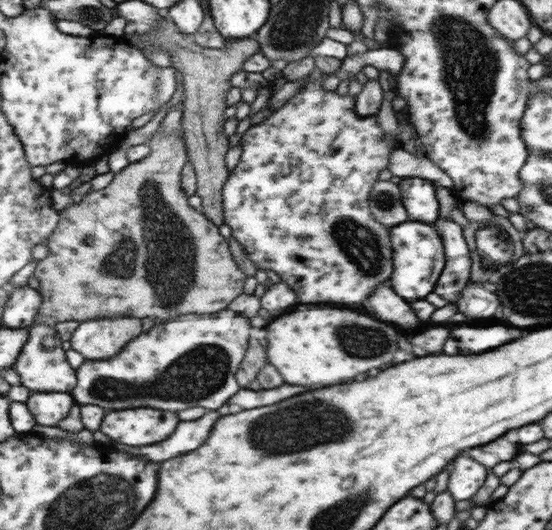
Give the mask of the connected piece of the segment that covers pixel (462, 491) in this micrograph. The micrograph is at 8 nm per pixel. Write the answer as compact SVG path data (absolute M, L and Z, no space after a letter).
M467 455L452 459L452 465L446 489L454 501L469 500L483 485L485 466Z

